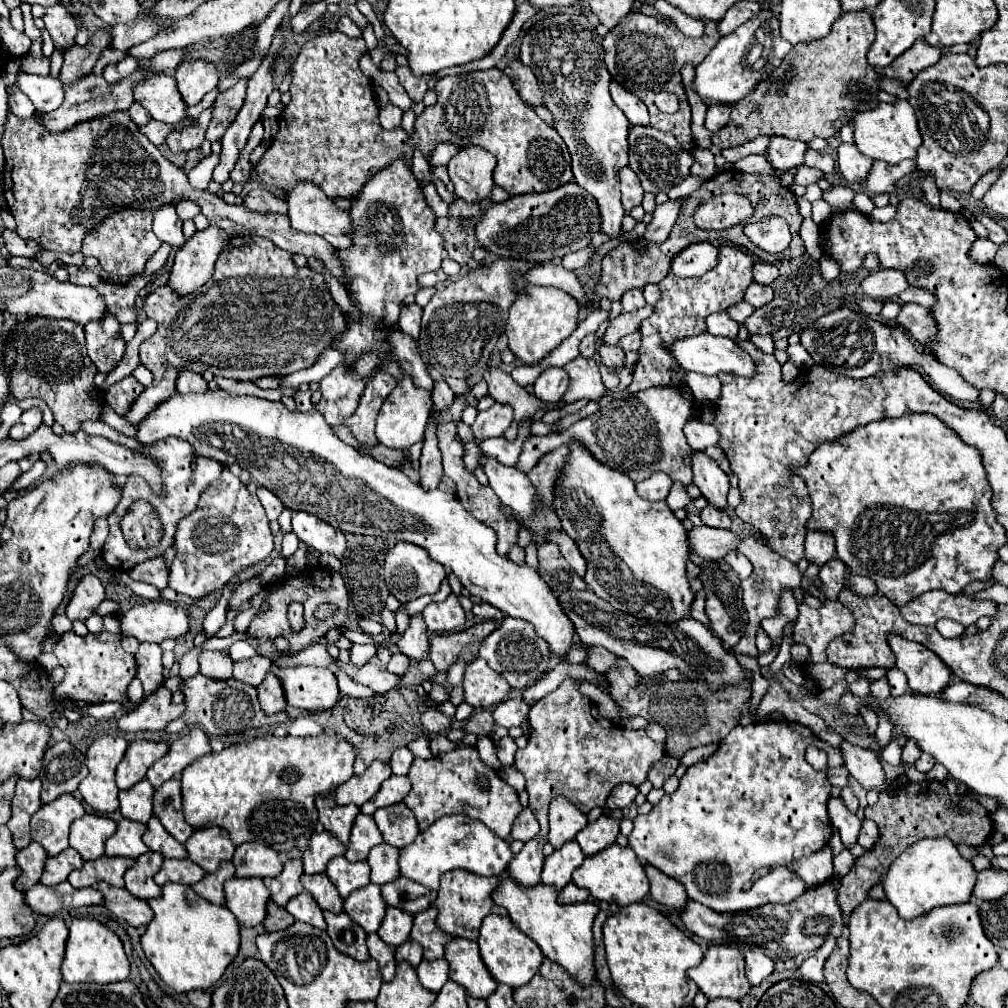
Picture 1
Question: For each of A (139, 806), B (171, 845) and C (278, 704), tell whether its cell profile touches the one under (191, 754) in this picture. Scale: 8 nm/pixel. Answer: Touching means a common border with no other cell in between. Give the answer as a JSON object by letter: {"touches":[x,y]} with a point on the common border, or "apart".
{"A":{"touches":[151,783]},"B":"apart","C":"apart"}

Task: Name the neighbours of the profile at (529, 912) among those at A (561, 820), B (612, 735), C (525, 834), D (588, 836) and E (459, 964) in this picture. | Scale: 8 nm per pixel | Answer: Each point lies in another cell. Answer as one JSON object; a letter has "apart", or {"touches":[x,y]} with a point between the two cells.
{"A":"apart","B":{"touches":[518,884]},"C":"apart","D":"apart","E":"apart"}

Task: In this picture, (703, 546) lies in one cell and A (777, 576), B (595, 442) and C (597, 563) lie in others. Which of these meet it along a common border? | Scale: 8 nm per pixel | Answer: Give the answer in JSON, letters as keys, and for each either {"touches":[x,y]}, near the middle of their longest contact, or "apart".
{"A":{"touches":[739,543]},"B":"apart","C":{"touches":[687,540]}}

